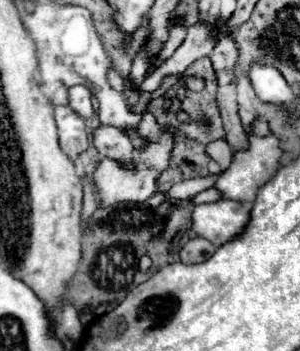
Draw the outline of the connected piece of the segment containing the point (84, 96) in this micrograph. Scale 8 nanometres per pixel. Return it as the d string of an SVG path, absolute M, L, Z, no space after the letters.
M77 85L69 89L69 107L83 119L93 115L91 107L91 91L85 85Z

